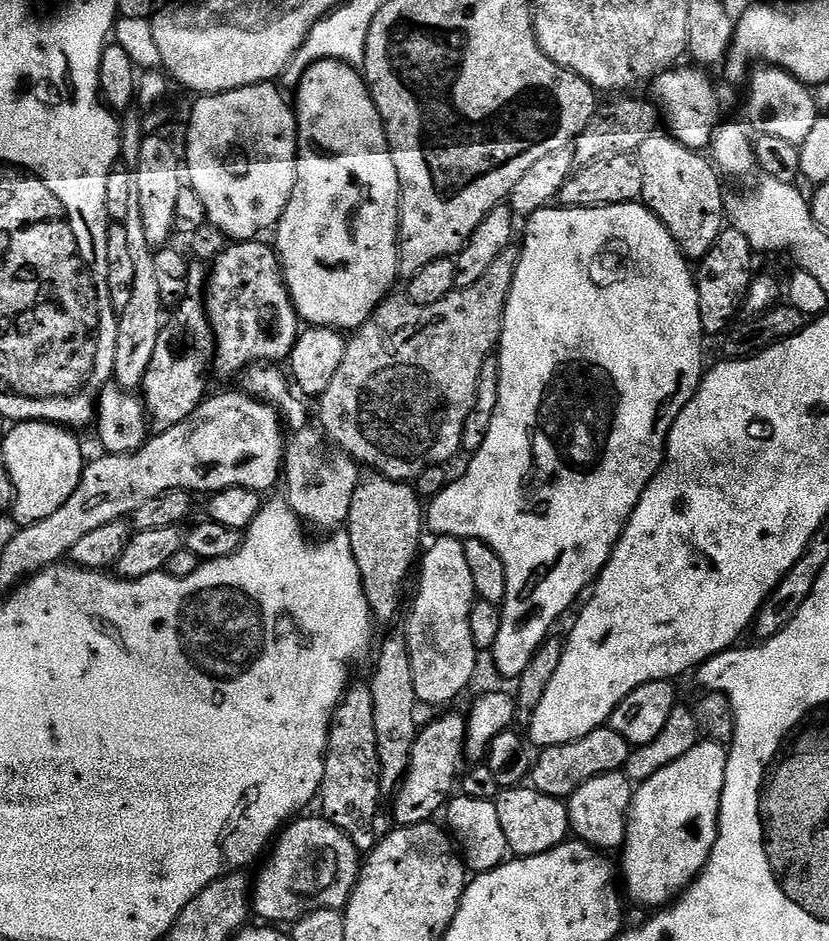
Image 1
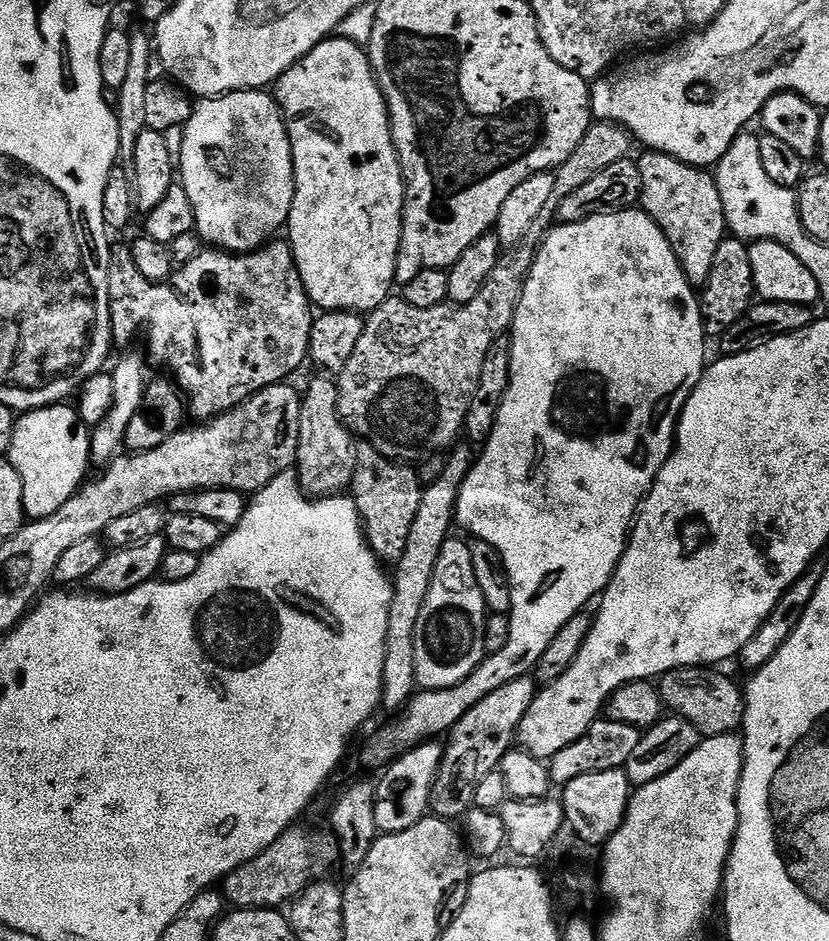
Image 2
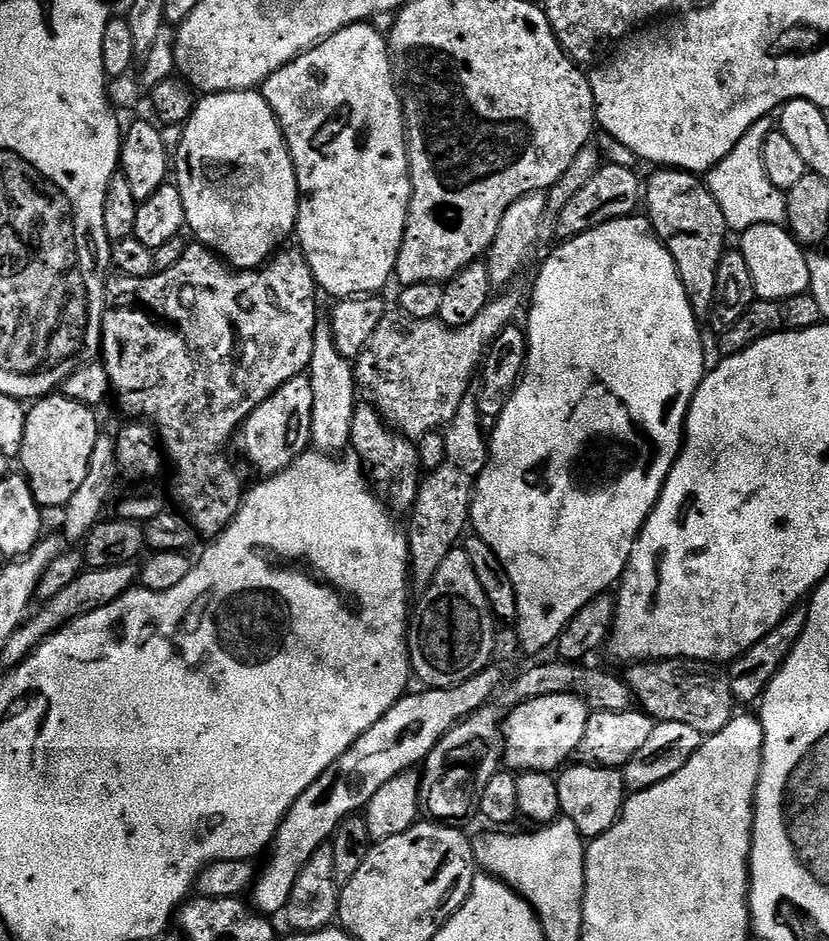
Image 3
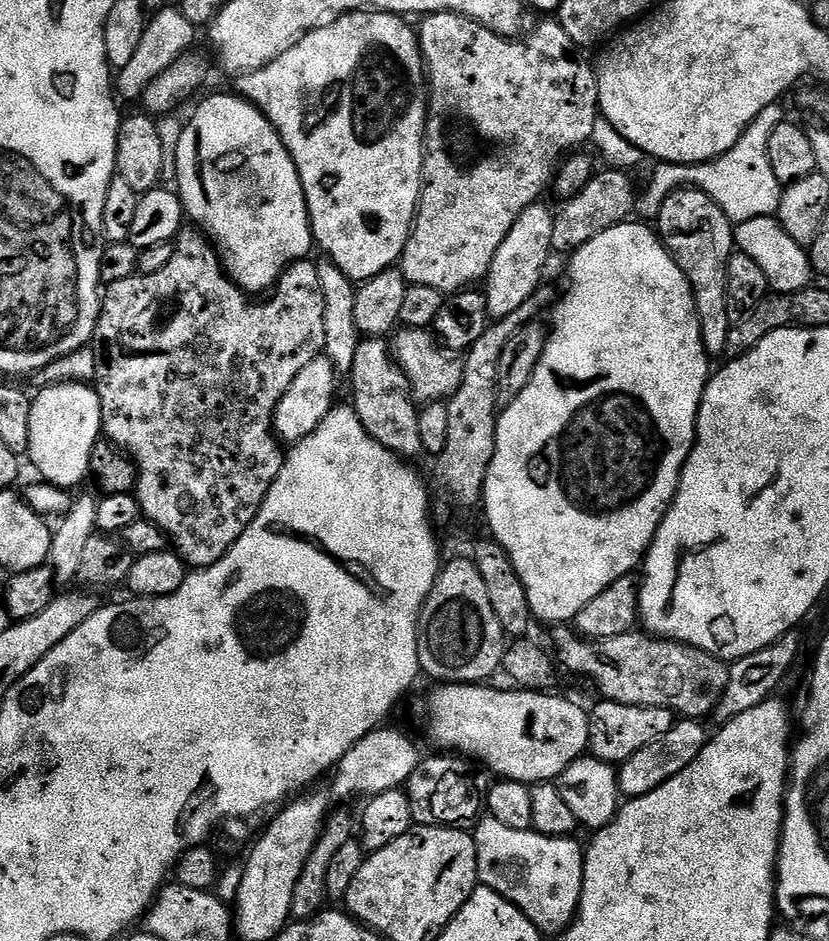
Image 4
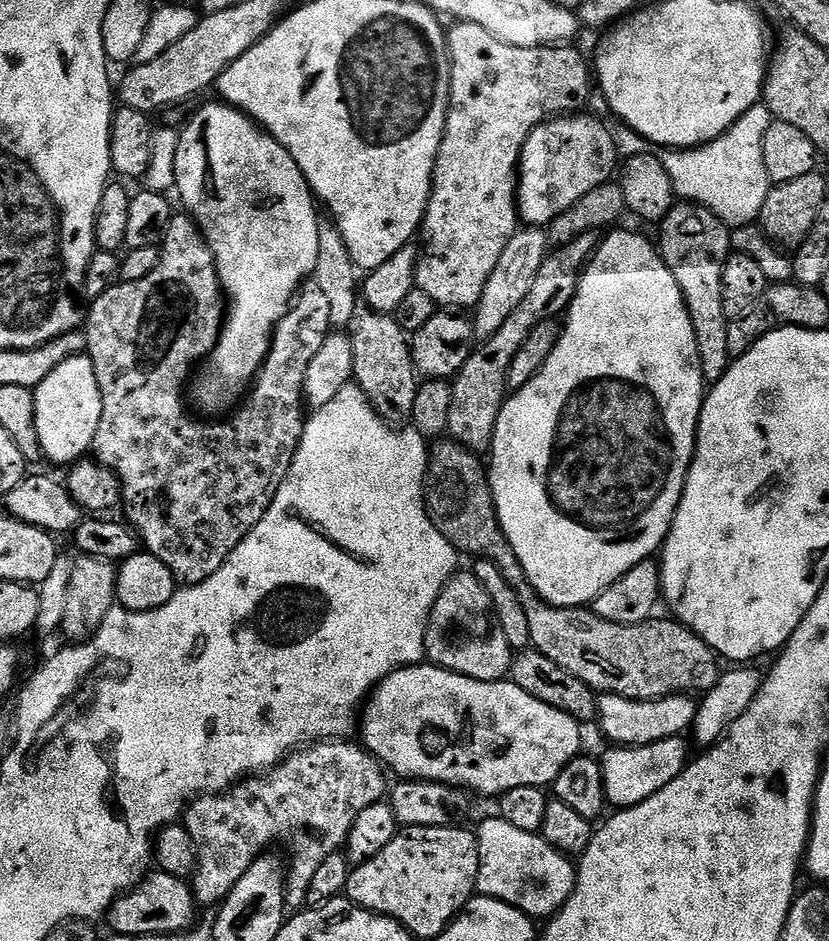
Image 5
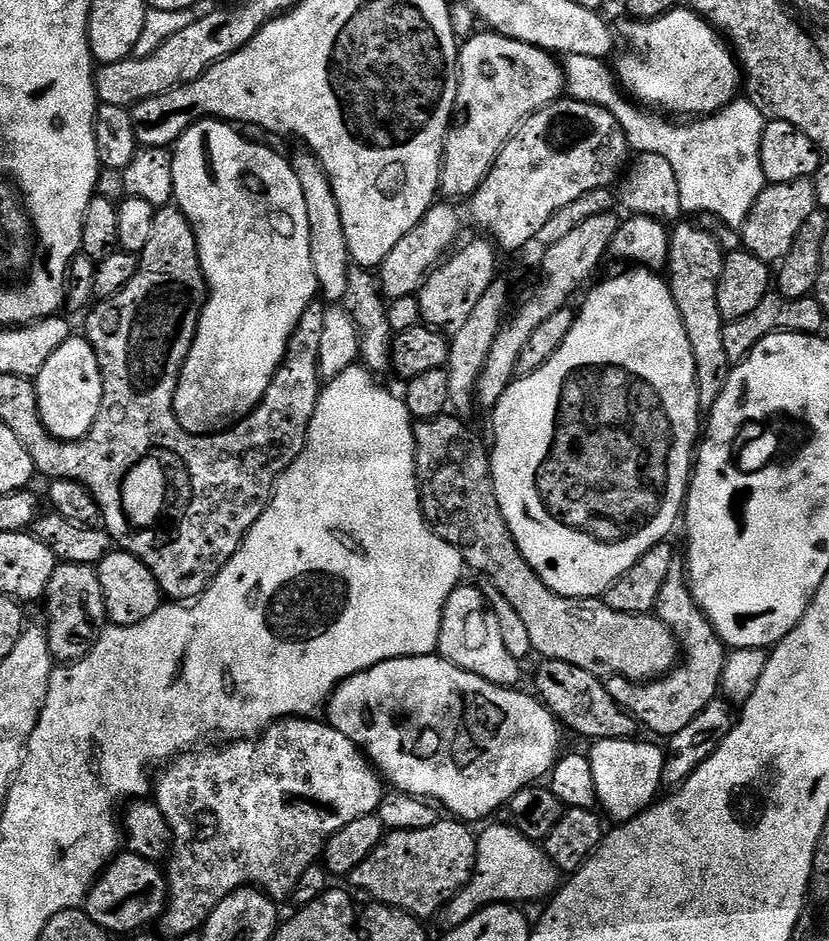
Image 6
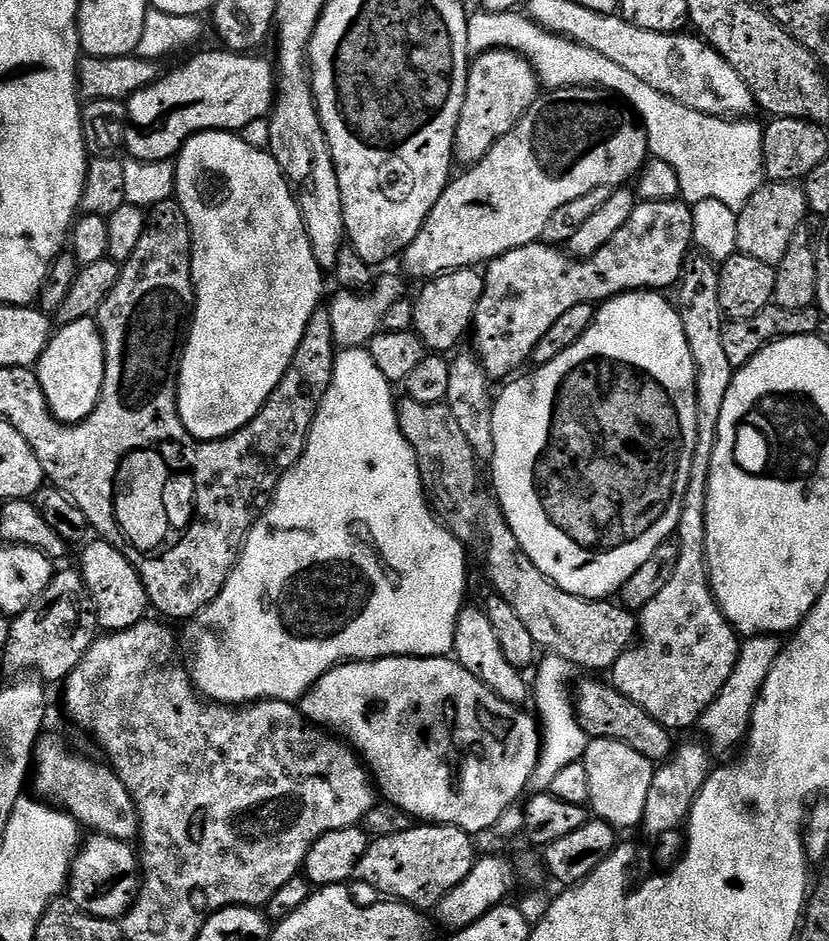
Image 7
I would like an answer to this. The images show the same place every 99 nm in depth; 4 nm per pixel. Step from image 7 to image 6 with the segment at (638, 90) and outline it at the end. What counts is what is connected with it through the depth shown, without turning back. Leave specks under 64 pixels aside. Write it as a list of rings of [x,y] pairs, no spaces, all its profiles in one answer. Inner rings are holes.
[[[567,57],[562,64],[567,95],[571,99],[610,110],[610,114],[618,118],[618,126],[622,126],[633,153],[649,152],[666,158],[673,166],[678,185],[681,186],[681,206],[685,213],[705,212],[708,216],[717,216],[721,225],[743,229],[754,202],[758,202],[758,194],[762,194],[766,186],[760,157],[762,130],[766,121],[758,106],[746,98],[737,98],[721,112],[707,118],[673,122],[663,115],[645,110],[637,101],[625,95],[615,71],[606,65],[600,58]]]

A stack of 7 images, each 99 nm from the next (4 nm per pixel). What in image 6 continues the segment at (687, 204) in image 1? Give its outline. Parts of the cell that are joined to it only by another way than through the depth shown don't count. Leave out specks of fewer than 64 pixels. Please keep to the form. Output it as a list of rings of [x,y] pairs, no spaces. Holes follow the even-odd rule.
[[[677,223],[670,232],[666,279],[674,302],[678,306],[678,314],[682,314],[682,322],[686,326],[686,338],[690,338],[700,407],[710,410],[718,402],[722,390],[726,390],[730,371],[726,349],[722,343],[722,330],[726,321],[718,310],[718,282],[722,278],[726,253],[711,231],[707,232],[696,224],[682,223]]]

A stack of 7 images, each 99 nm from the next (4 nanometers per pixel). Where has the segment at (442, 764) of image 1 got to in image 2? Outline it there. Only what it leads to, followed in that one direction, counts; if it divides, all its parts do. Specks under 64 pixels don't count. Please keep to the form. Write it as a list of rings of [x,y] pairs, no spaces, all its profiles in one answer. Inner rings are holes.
[[[425,742],[397,756],[383,769],[384,777],[375,781],[374,822],[381,833],[410,830],[418,821],[429,815],[432,802],[432,787],[444,757],[444,744]]]

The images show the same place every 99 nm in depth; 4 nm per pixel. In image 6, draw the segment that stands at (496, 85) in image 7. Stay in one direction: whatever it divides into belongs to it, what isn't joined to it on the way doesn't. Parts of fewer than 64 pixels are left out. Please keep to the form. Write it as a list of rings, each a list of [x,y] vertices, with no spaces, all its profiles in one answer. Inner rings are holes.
[[[483,31],[460,44],[460,81],[456,110],[452,113],[452,123],[448,136],[444,139],[444,161],[440,164],[440,192],[448,195],[445,196],[448,198],[473,196],[478,186],[482,186],[486,174],[490,174],[506,142],[520,129],[524,120],[546,105],[561,99],[566,92],[564,69],[553,53],[546,52],[543,48],[535,48],[534,45],[521,40],[511,40],[498,32]]]

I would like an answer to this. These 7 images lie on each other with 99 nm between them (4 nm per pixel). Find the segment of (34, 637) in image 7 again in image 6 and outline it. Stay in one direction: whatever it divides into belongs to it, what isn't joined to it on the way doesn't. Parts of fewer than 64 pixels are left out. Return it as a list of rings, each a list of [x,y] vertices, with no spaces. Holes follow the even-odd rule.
[[[57,563],[54,574],[43,594],[44,616],[52,659],[56,662],[75,662],[87,656],[100,639],[100,633],[108,620],[104,608],[102,582],[91,564]]]

